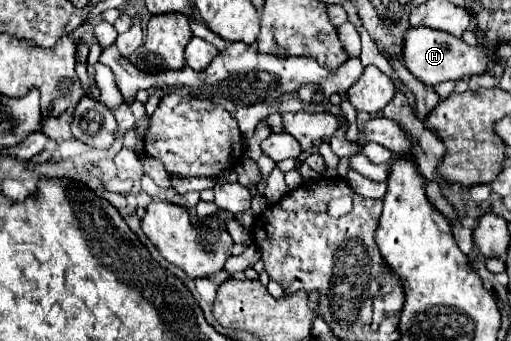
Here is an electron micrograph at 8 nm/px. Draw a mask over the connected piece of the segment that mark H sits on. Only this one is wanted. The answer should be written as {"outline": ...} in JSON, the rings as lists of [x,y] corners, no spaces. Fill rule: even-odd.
{"outline":[[[411,28],[409,36],[405,36],[403,64],[417,80],[427,86],[435,86],[445,80],[461,80],[471,78],[475,74],[485,74],[491,64],[491,58],[481,46],[469,46],[461,38],[451,36],[449,32],[435,28]]]}

